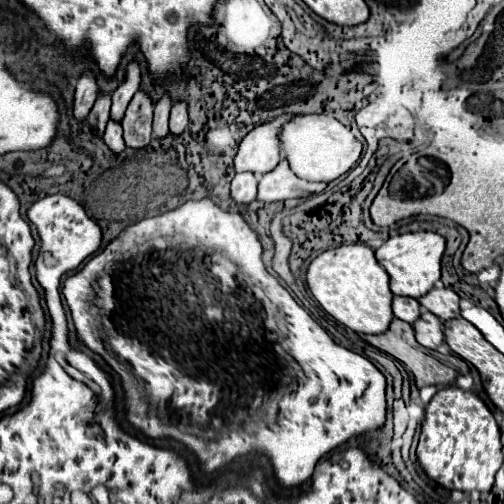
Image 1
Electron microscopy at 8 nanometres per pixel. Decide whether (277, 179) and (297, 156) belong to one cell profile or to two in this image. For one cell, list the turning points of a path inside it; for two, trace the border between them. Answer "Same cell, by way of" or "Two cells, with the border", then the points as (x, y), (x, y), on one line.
Two cells, with the border (281, 157), (285, 159), (289, 164), (290, 170), (298, 178), (308, 182), (327, 183)

